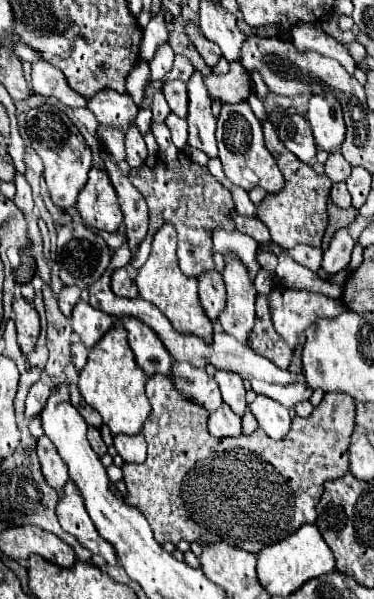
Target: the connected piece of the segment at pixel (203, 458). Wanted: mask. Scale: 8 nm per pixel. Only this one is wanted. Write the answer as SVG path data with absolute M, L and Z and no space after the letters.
M148 376L146 396L152 404L152 412L142 428L148 442L148 458L144 464L122 466L124 484L128 490L124 502L148 516L160 544L178 544L180 540L188 540L202 546L224 540L236 548L256 554L262 548L294 534L302 524L314 524L314 506L324 492L322 484L348 472L348 444L354 430L356 402L352 396L344 396L344 392L328 392L310 418L296 416L284 440L268 438L262 428L250 436L242 434L238 438L216 440L206 428L210 416L208 410L200 408L200 404L192 404L192 400L174 388L170 376Z

